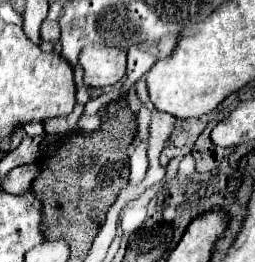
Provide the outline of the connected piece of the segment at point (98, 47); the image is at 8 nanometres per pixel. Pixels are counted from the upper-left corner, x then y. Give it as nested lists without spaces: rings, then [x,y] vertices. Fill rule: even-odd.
[[[90,44],[80,52],[84,84],[106,88],[126,74],[126,50],[108,44]]]

